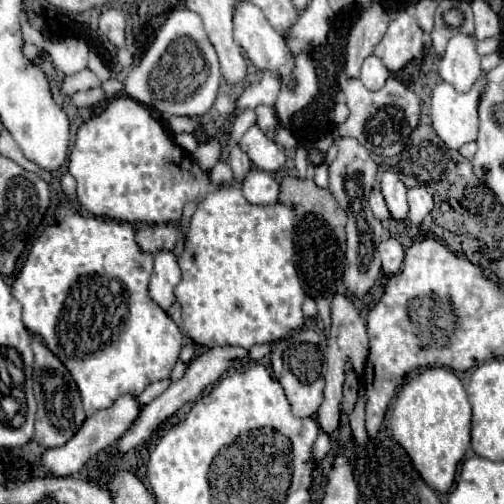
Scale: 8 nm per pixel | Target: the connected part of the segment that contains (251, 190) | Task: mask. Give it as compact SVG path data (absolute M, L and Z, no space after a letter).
M251 167L251 171L243 179L241 191L249 203L273 205L273 203L277 203L279 183L269 173L265 173L257 167Z

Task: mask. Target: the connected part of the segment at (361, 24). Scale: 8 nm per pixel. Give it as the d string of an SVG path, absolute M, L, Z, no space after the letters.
M371 3L361 15L361 19L351 29L345 53L345 75L347 79L357 79L363 61L373 55L375 45L385 35L389 23L389 13L383 9L381 3Z

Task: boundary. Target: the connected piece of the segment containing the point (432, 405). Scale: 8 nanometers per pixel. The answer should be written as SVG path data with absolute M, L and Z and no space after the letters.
M447 367L421 369L399 389L390 422L393 439L409 453L425 483L439 493L447 493L457 463L471 443L471 403L459 377Z

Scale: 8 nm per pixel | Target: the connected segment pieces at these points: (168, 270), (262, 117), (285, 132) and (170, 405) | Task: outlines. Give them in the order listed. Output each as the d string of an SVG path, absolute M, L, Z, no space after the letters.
M159 251L155 255L155 269L149 283L151 299L163 309L169 309L175 303L173 289L179 281L181 281L181 271L177 265L177 257L171 251Z
M257 107L255 111L257 111L257 115L259 115L257 125L263 129L264 133L271 132L272 134L275 123L277 123L277 119L275 119L275 111L273 111L271 107Z
M279 127L277 129L277 143L281 145L281 147L285 147L285 149L295 149L297 147L297 139L291 135L291 131L289 129L285 129L285 127Z
M213 347L213 349L207 349L205 353L201 353L199 357L195 357L195 359L189 363L185 375L183 375L179 381L171 383L169 389L167 389L165 393L161 393L155 401L151 401L151 403L147 403L147 405L141 407L139 417L137 417L135 423L129 427L129 431L127 431L123 437L117 439L115 449L117 449L121 455L125 455L125 453L129 453L131 449L135 449L135 447L139 447L139 445L143 445L143 443L149 443L153 431L155 431L167 417L171 417L171 415L173 415L179 407L183 407L187 401L195 401L209 385L213 385L213 383L223 375L223 371L227 371L227 369L231 367L231 361L237 359L237 357L247 357L247 349L241 349L241 347Z

